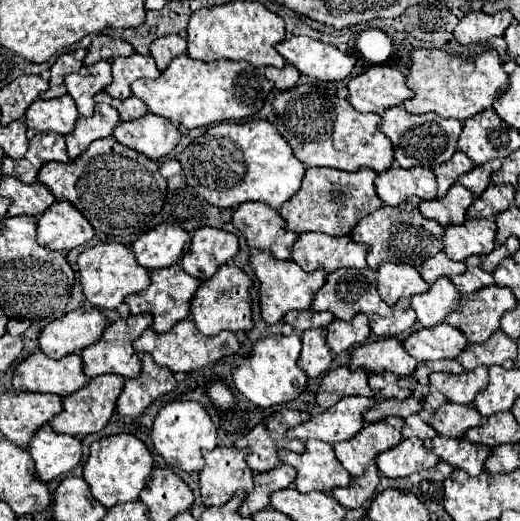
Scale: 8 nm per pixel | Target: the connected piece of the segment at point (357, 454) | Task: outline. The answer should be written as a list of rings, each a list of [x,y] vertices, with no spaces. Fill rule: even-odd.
[[[387,416],[379,422],[365,424],[363,430],[351,440],[333,444],[335,456],[351,476],[361,476],[365,466],[373,462],[377,454],[399,444],[401,426],[403,420],[397,416]]]

